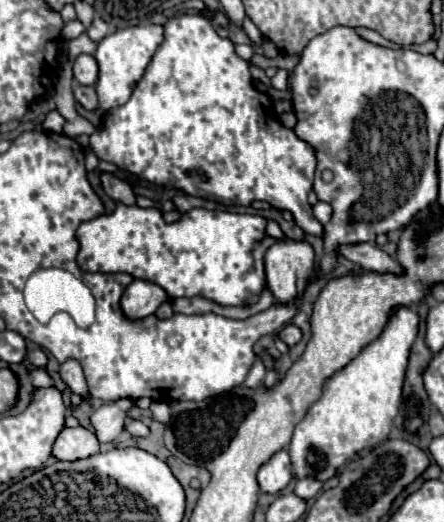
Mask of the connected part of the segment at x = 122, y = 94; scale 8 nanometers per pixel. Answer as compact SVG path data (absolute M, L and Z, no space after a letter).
M149 24L149 26L129 26L123 30L117 30L115 34L105 36L95 50L95 58L99 62L99 80L97 80L97 96L101 98L101 110L107 112L111 108L123 106L139 82L139 78L145 74L145 68L149 66L151 58L155 56L155 50L163 44L163 26Z

